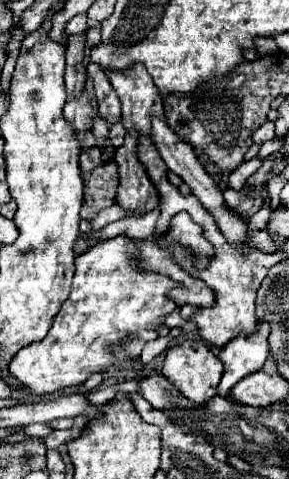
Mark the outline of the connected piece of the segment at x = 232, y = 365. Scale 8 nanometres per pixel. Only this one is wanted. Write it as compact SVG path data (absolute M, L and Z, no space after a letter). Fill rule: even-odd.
M259 321L259 333L255 333L255 337L237 337L219 351L219 359L225 365L219 383L221 397L229 397L229 391L243 377L263 369L263 363L267 361L269 353L267 337L269 337L269 325L265 321Z

